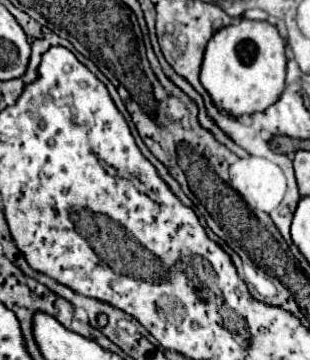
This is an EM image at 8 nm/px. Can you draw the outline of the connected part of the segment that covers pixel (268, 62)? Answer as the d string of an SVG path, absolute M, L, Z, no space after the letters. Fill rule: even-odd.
M243 17L239 23L217 31L205 49L201 83L213 103L233 115L251 115L273 105L285 89L285 39L269 21Z

